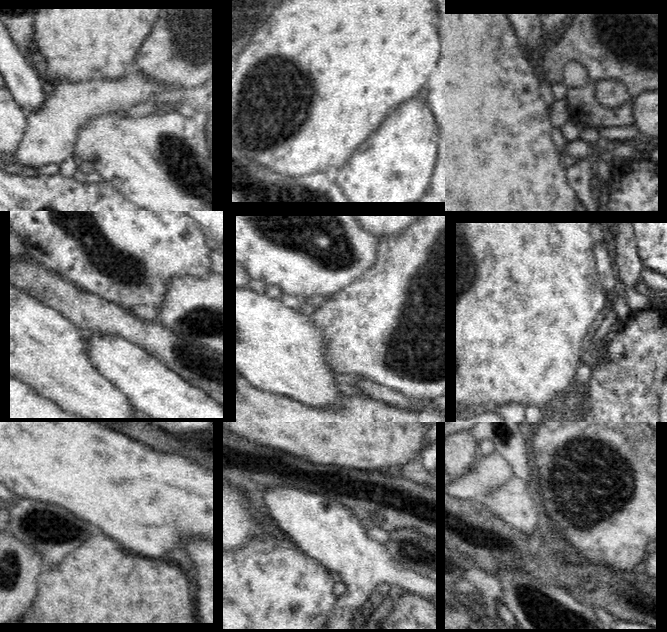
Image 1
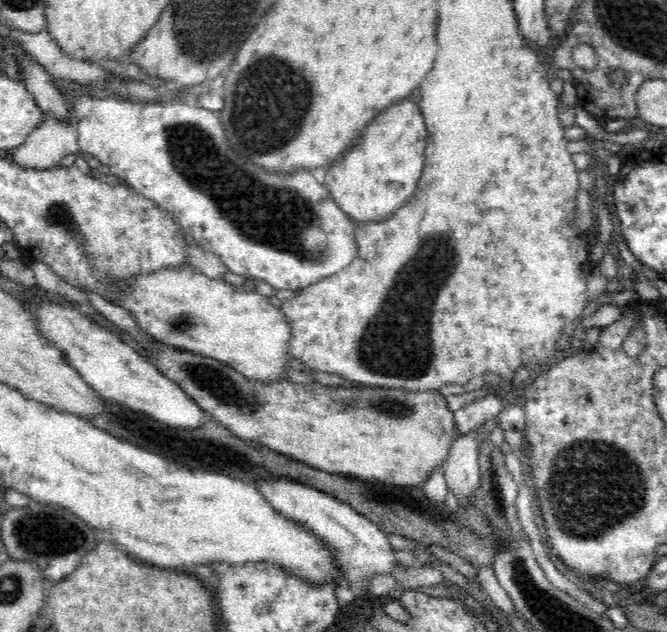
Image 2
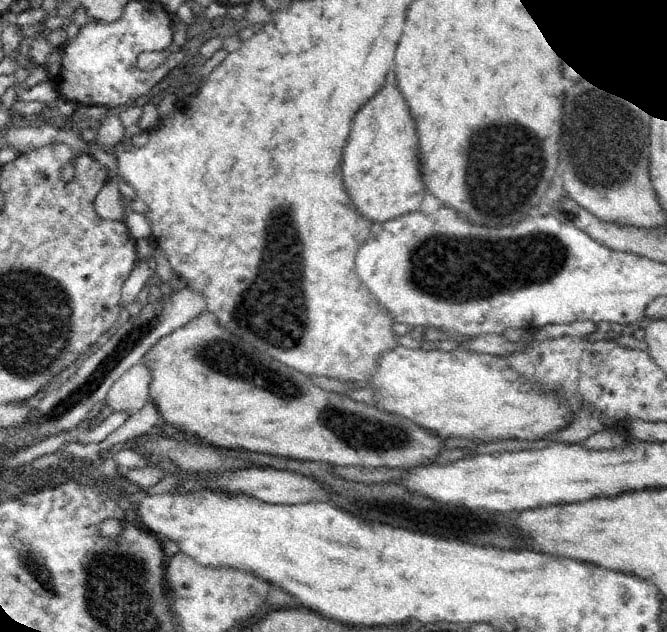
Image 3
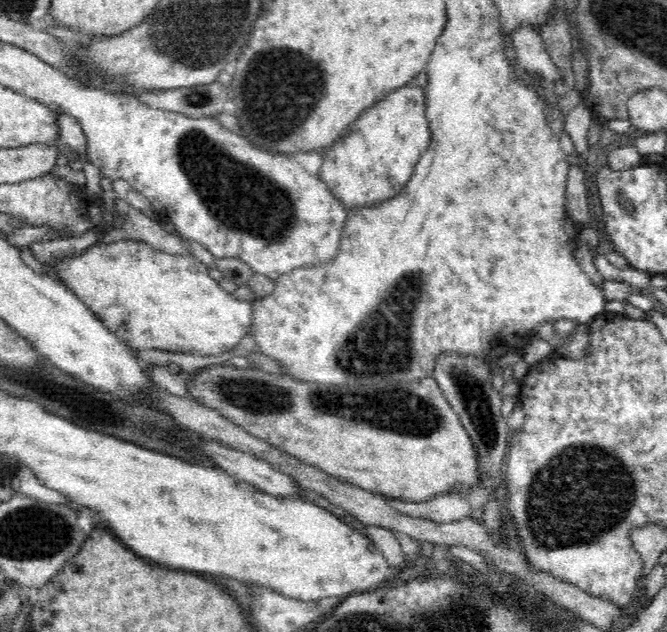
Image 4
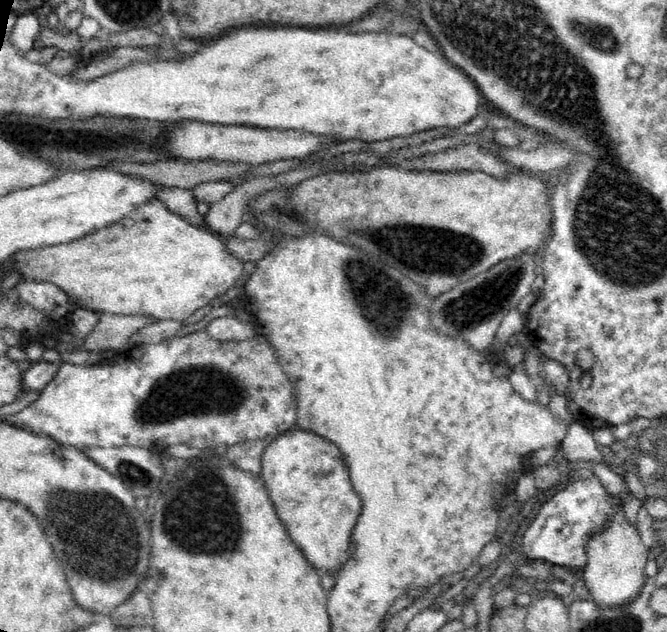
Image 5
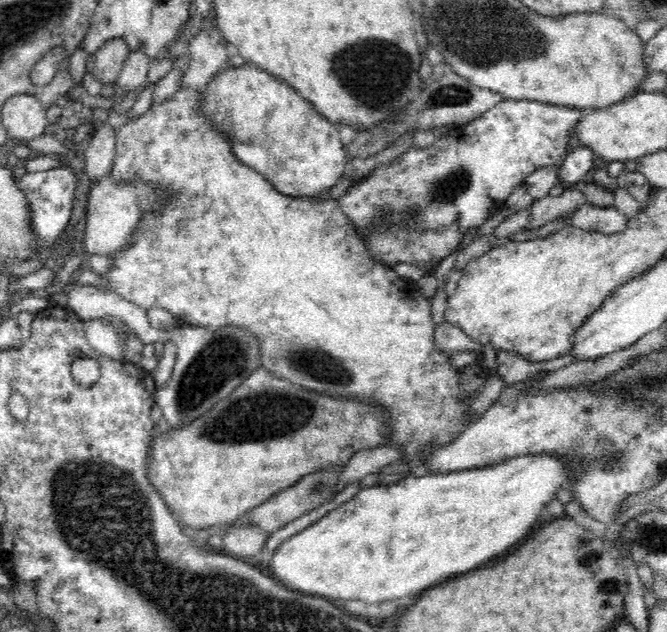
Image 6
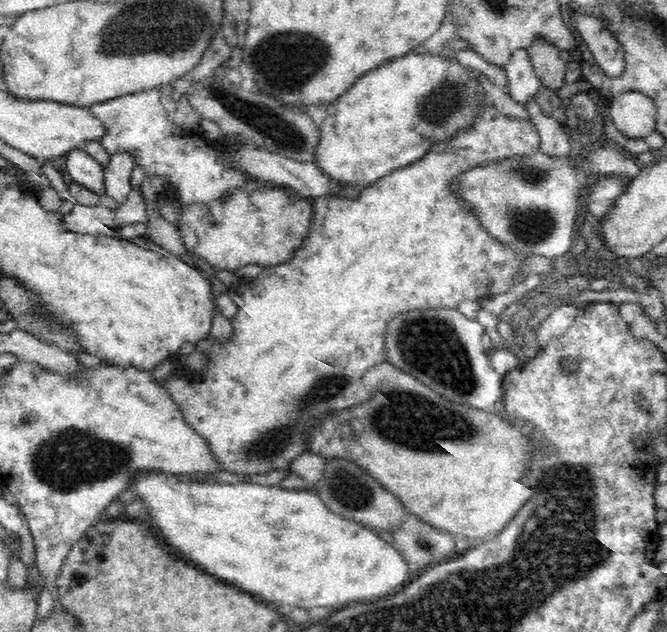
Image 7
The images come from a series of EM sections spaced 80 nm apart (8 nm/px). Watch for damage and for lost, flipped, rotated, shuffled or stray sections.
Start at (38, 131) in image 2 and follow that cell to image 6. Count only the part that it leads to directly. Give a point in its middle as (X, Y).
(662, 169)

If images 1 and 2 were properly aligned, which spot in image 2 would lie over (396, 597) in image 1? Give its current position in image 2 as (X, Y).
(405, 601)

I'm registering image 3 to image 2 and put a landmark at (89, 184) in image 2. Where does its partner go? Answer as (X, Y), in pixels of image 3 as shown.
(609, 343)

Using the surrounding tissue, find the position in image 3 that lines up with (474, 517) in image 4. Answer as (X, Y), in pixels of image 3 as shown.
(104, 404)

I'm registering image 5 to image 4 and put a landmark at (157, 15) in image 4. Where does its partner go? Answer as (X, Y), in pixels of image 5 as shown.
(57, 531)

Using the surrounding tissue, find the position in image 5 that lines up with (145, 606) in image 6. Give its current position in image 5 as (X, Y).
(614, 116)

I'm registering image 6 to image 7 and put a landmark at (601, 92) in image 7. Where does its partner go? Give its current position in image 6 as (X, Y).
(56, 98)

